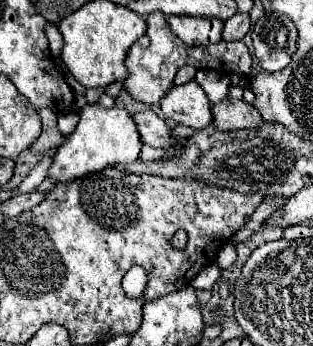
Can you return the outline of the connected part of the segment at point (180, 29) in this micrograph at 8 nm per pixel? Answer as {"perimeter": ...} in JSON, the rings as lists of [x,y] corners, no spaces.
{"perimeter":[[[168,17],[166,19],[172,33],[188,47],[206,47],[222,39],[224,21],[204,19],[204,17]]]}

